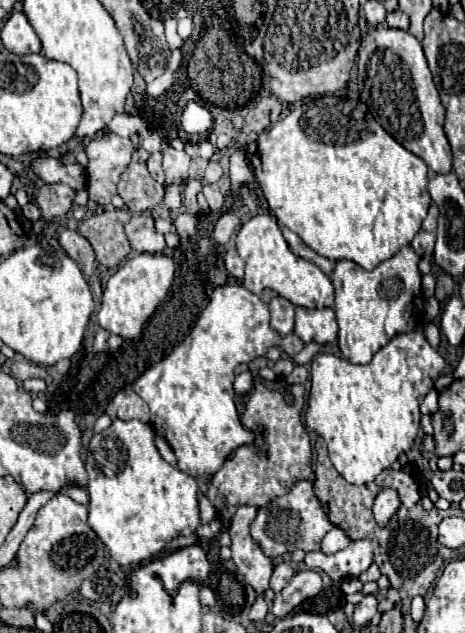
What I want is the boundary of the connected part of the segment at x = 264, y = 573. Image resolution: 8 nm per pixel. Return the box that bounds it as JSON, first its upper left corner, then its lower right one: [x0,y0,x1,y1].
[229,505,273,595]

